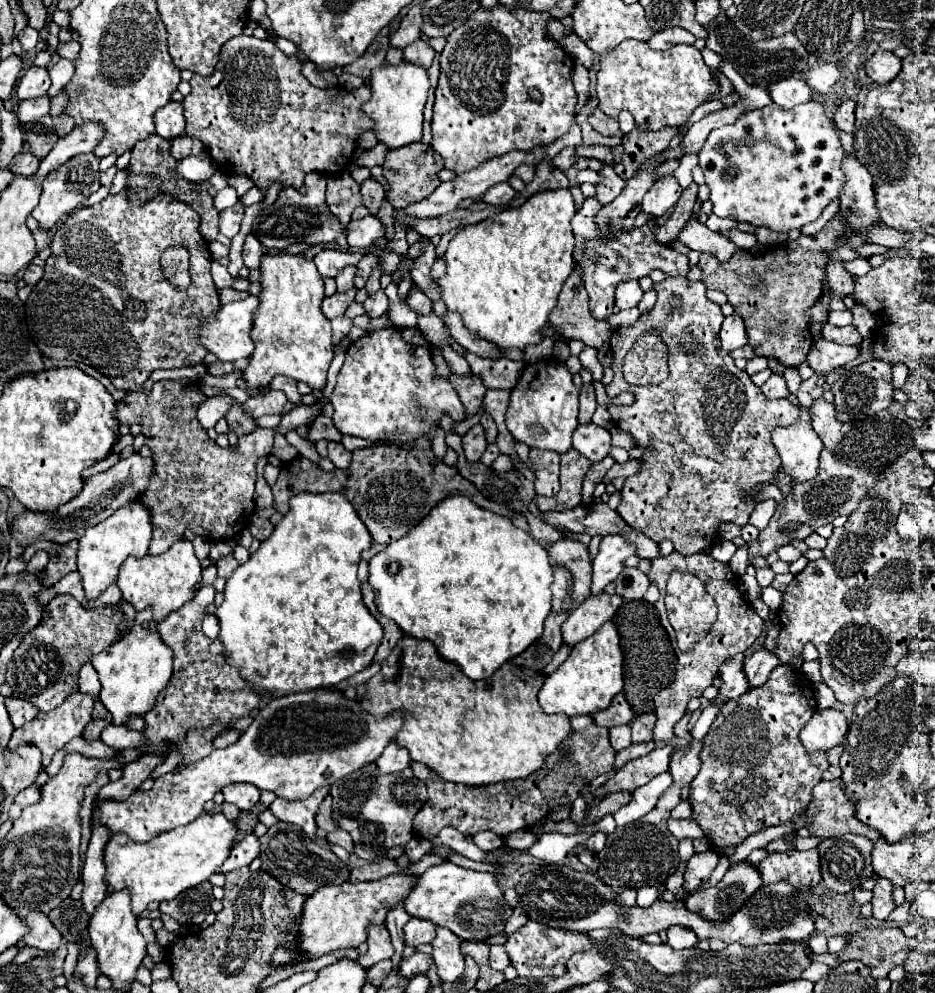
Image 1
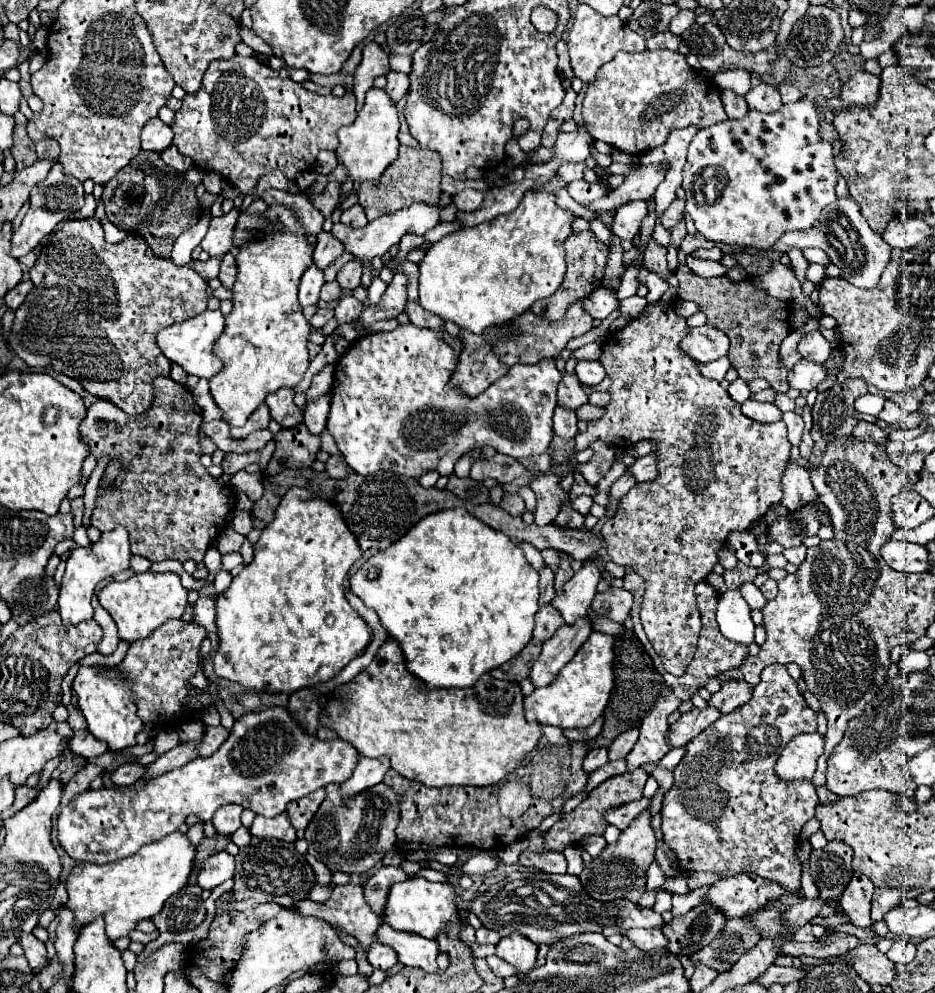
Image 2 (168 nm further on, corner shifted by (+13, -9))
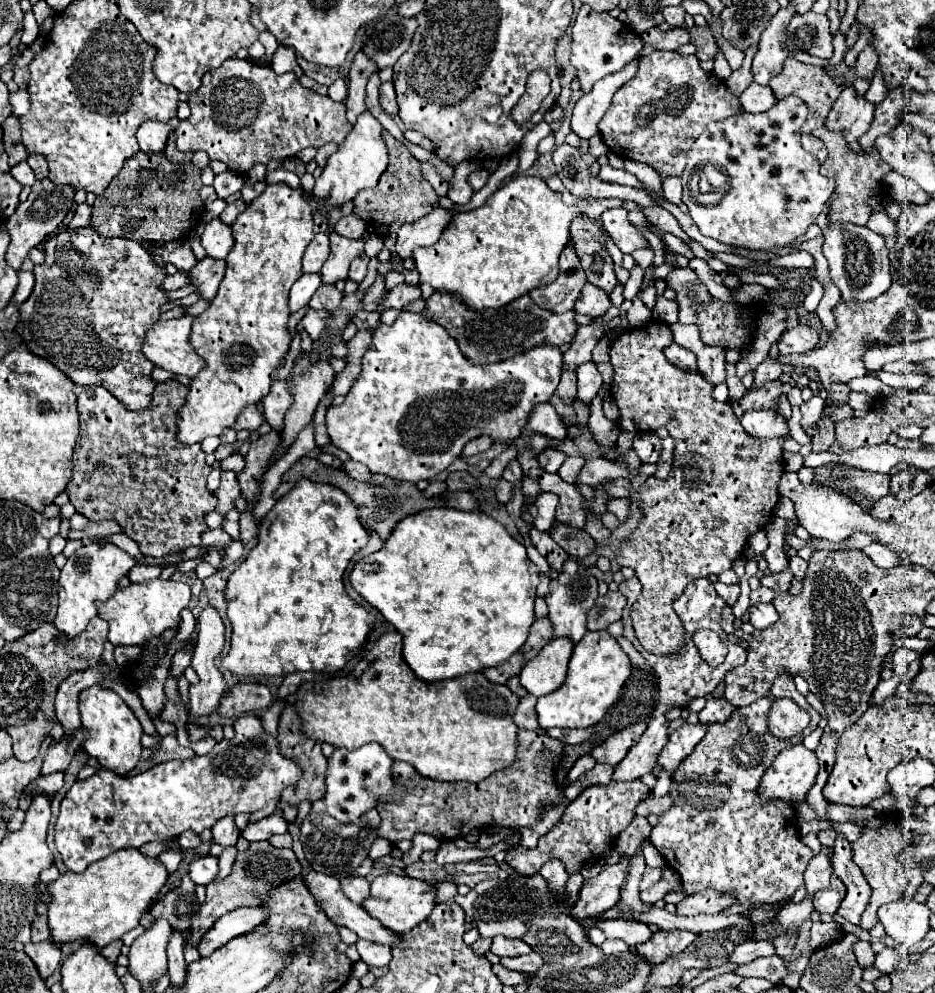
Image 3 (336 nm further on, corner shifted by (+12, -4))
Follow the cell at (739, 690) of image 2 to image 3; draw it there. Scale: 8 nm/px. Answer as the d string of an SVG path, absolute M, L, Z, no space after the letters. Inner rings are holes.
M711 698L711 700L707 700L705 708L699 712L699 722L703 722L703 724L725 722L725 720L731 716L733 710L735 710L735 708L733 708L729 702L725 702L723 698L719 698L719 700Z

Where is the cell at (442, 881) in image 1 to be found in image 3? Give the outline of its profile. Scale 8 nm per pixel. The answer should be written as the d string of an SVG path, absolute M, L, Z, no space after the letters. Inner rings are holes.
M385 872L371 882L371 894L367 900L363 900L361 906L367 910L371 918L379 920L387 930L403 934L421 924L423 920L427 920L427 916L435 906L433 900L435 900L435 886L429 886L423 880L415 880L409 876Z

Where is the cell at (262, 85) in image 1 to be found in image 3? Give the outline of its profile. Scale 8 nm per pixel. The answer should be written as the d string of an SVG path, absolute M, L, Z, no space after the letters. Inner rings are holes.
M229 58L213 72L209 70L203 76L199 90L189 94L187 104L191 108L191 116L183 120L175 130L177 148L181 152L205 150L211 160L221 160L229 166L229 170L239 174L251 170L257 162L267 164L269 160L291 158L307 146L319 148L327 142L341 144L351 132L351 124L345 118L343 102L333 102L329 96L319 96L317 92L303 88L293 72L275 74L269 66L259 66L239 58Z

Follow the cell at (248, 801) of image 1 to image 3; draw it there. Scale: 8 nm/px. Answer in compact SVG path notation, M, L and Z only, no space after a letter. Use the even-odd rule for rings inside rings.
M225 816L223 820L219 820L219 824L215 824L211 828L213 832L213 842L227 848L227 846L235 846L237 838L239 838L239 828L233 822L233 816Z

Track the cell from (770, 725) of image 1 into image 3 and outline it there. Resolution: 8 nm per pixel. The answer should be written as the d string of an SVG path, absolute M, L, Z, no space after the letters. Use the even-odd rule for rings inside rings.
M781 674L771 692L775 698L791 698L811 714L809 726L799 736L789 740L773 738L767 732L771 698L761 698L745 708L737 708L727 722L707 726L703 740L673 774L673 806L659 818L649 840L667 864L679 872L683 890L689 896L711 888L731 894L737 904L775 904L789 900L805 884L803 872L815 854L797 834L795 808L787 802L763 806L757 788L775 756L803 742L817 728L821 716L795 690L793 676L789 674Z

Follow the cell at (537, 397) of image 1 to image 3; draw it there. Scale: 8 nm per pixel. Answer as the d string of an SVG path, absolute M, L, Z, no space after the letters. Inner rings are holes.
M401 312L399 318L391 324L391 326L385 326L381 324L375 334L373 334L373 344L369 346L369 350L365 352L363 356L363 370L359 374L359 378L355 380L355 384L351 386L349 394L347 394L347 400L339 406L331 406L327 410L327 432L329 432L329 438L331 438L331 444L341 448L343 452L347 452L351 456L351 460L355 462L361 462L365 464L373 474L385 474L385 476L391 476L395 480L405 480L405 482L419 482L419 480L431 480L435 478L437 474L441 474L455 458L459 458L459 454L463 452L465 444L477 436L491 436L495 442L509 442L513 438L519 438L521 436L521 428L525 426L527 422L527 416L533 408L533 404L539 404L539 402L549 402L551 394L557 390L557 384L561 380L561 370L563 370L563 354L559 348L555 348L553 344L541 344L541 346L535 346L523 354L517 354L505 362L497 362L497 364L473 364L469 362L455 338L451 338L439 324L433 324L425 318L421 318L419 314L413 314L413 312Z

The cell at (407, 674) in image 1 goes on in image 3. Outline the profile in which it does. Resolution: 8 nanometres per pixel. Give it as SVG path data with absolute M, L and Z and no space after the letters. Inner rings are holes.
M387 630L349 676L301 684L293 706L301 720L303 736L347 750L377 742L393 760L405 760L419 774L445 782L479 782L493 772L507 768L515 760L517 750L517 726L513 714L519 698L507 686L491 684L481 672L463 674L439 684L423 682L403 660L401 644L401 634L397 630Z

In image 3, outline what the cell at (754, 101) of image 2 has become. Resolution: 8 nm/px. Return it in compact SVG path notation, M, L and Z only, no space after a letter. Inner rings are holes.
M751 82L751 84L743 90L743 94L739 96L739 100L741 100L743 110L749 112L749 114L767 112L767 110L777 102L777 98L775 98L775 94L771 92L769 86L759 86L759 84L755 84L755 82Z

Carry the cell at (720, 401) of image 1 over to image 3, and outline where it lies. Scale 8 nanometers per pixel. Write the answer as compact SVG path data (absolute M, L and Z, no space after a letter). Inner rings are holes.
M651 322L645 330L629 330L629 332L623 332L611 346L611 364L613 364L613 370L615 370L615 376L613 376L613 382L611 382L611 394L619 406L619 412L621 412L621 418L619 418L619 426L623 430L629 430L631 432L639 432L643 428L667 428L669 430L669 436L675 438L675 462L673 462L673 468L669 472L669 478L667 480L657 480L657 478L647 478L647 482L641 486L641 498L643 498L643 520L639 522L637 530L627 538L627 542L623 542L623 548L617 556L617 562L619 566L629 566L635 570L639 582L643 584L643 592L641 596L637 598L635 602L635 610L643 612L643 614L631 614L631 624L633 624L633 630L635 630L635 636L637 640L641 642L641 646L647 650L647 652L653 652L653 654L677 654L677 650L683 646L683 628L681 628L681 622L677 618L677 614L673 612L673 600L683 592L683 588L701 578L701 576L709 576L709 574L721 574L723 570L731 570L733 562L741 556L749 536L757 530L761 530L773 516L773 510L779 502L779 492L777 492L777 482L783 474L783 452L781 452L781 444L785 442L783 438L771 438L771 440L757 440L757 438L751 438L743 426L739 424L739 420L735 418L731 406L727 402L715 402L711 398L711 392L713 392L713 386L707 384L707 380L697 374L697 372L683 372L679 370L677 366L669 364L669 360L665 358L663 354L663 348L669 346L673 342L673 336L671 336L671 330L667 324L663 322Z

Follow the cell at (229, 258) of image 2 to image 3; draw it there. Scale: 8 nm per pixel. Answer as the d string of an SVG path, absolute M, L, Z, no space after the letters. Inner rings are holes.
M203 258L191 268L191 284L195 286L195 292L201 294L203 300L211 300L217 294L217 288L225 274L225 260L215 258Z

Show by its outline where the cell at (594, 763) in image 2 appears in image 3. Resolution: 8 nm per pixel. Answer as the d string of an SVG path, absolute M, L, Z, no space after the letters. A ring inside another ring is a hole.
M587 754L587 756L581 756L581 758L573 764L573 768L569 770L567 780L569 780L569 782L575 782L579 776L583 776L585 772L589 772L593 766L595 766L595 760L593 760L589 754Z

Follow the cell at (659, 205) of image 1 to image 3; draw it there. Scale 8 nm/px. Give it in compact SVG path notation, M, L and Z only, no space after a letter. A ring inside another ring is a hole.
M609 208L603 212L601 222L617 248L623 254L631 254L637 248L647 248L649 242L639 234L639 230L627 220L627 210L625 208Z

